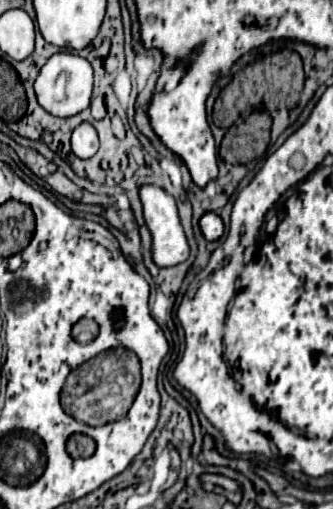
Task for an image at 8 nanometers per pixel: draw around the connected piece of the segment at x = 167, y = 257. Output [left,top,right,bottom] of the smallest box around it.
[139,184,189,268]

